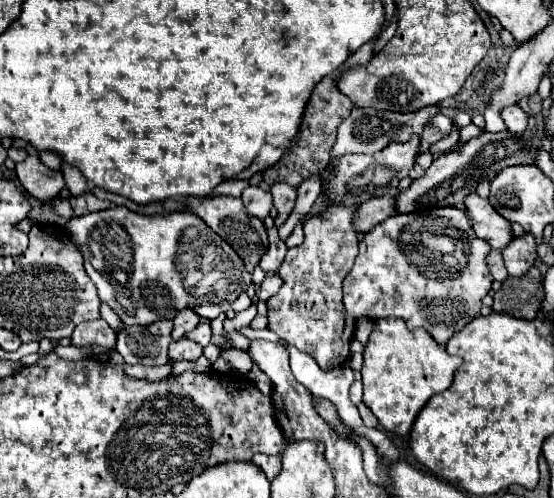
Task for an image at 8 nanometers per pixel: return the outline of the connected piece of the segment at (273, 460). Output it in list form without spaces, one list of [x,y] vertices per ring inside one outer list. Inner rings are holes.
[[[282,453],[280,455],[254,455],[252,463],[258,465],[266,473],[266,477],[272,481],[282,469]]]

